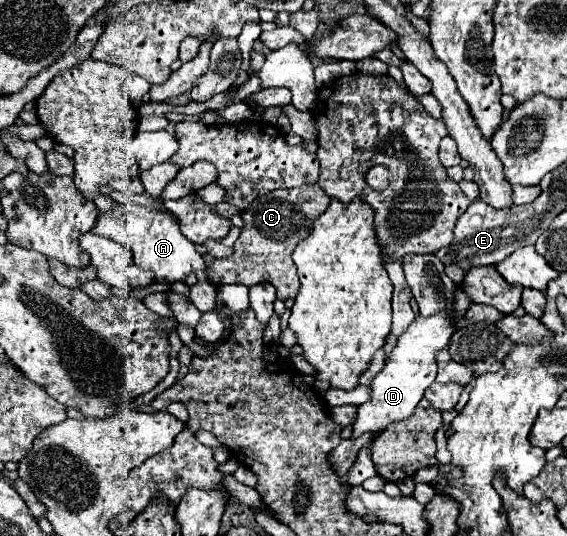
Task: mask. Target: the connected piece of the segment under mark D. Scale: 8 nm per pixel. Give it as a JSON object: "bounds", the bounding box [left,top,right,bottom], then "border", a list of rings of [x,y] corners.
{"bounds":[348,289,470,485],"border":[[[458,289],[456,293],[456,301],[452,305],[452,311],[444,311],[432,317],[416,317],[410,327],[402,333],[402,337],[398,339],[390,359],[386,361],[384,369],[374,377],[370,389],[372,389],[372,397],[368,403],[362,403],[358,407],[358,419],[354,423],[352,429],[352,437],[350,439],[358,439],[360,435],[372,435],[370,443],[362,447],[362,453],[358,453],[352,469],[348,471],[348,483],[350,485],[362,485],[368,477],[376,475],[374,469],[374,461],[370,461],[370,449],[374,439],[378,437],[378,433],[382,433],[382,429],[386,429],[386,425],[394,423],[394,421],[404,421],[406,417],[410,417],[414,413],[414,407],[418,405],[418,401],[424,397],[424,391],[428,385],[434,383],[438,367],[434,361],[436,351],[440,351],[442,347],[448,345],[450,337],[452,337],[452,327],[450,327],[450,319],[454,313],[454,317],[464,317],[466,309],[470,307],[470,297],[462,293],[462,289]]]}

